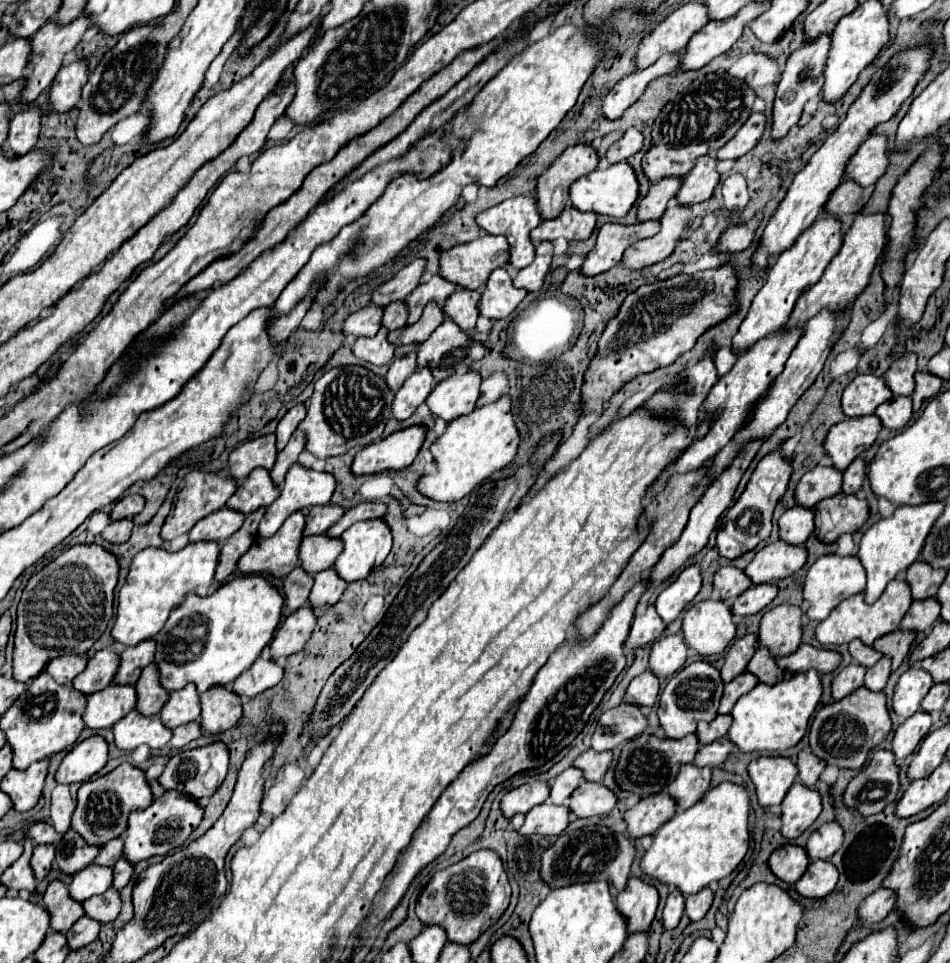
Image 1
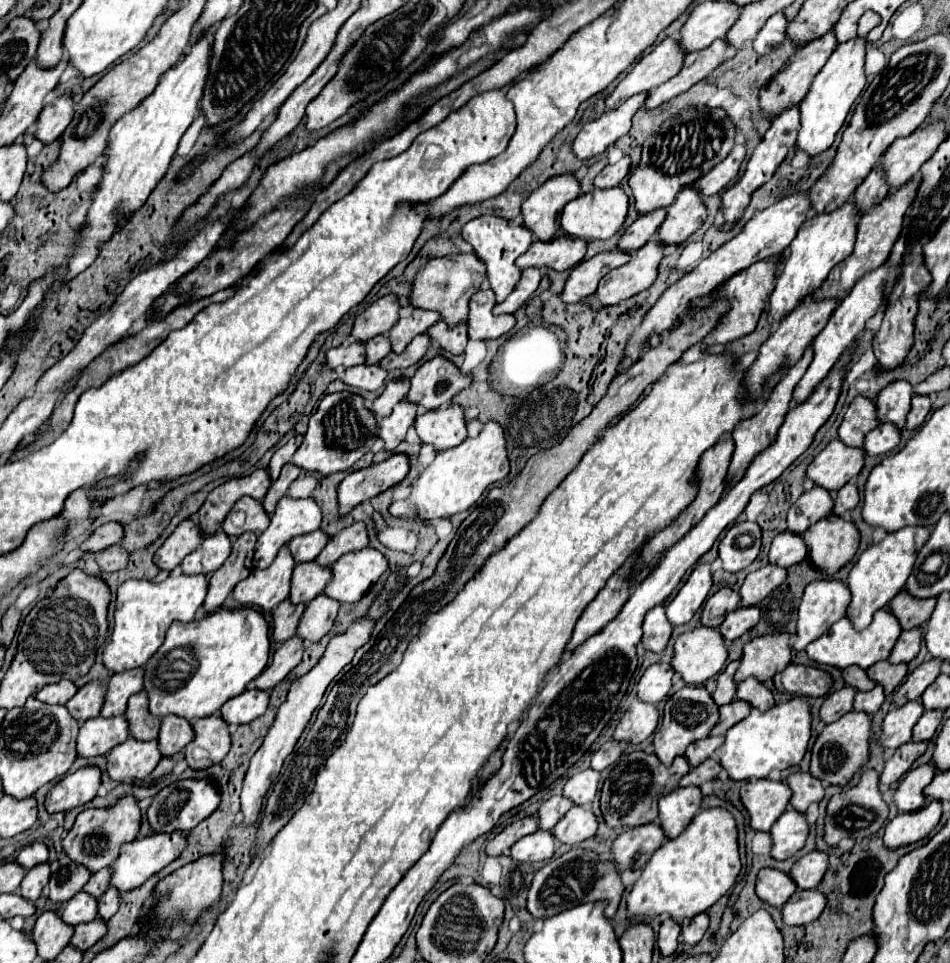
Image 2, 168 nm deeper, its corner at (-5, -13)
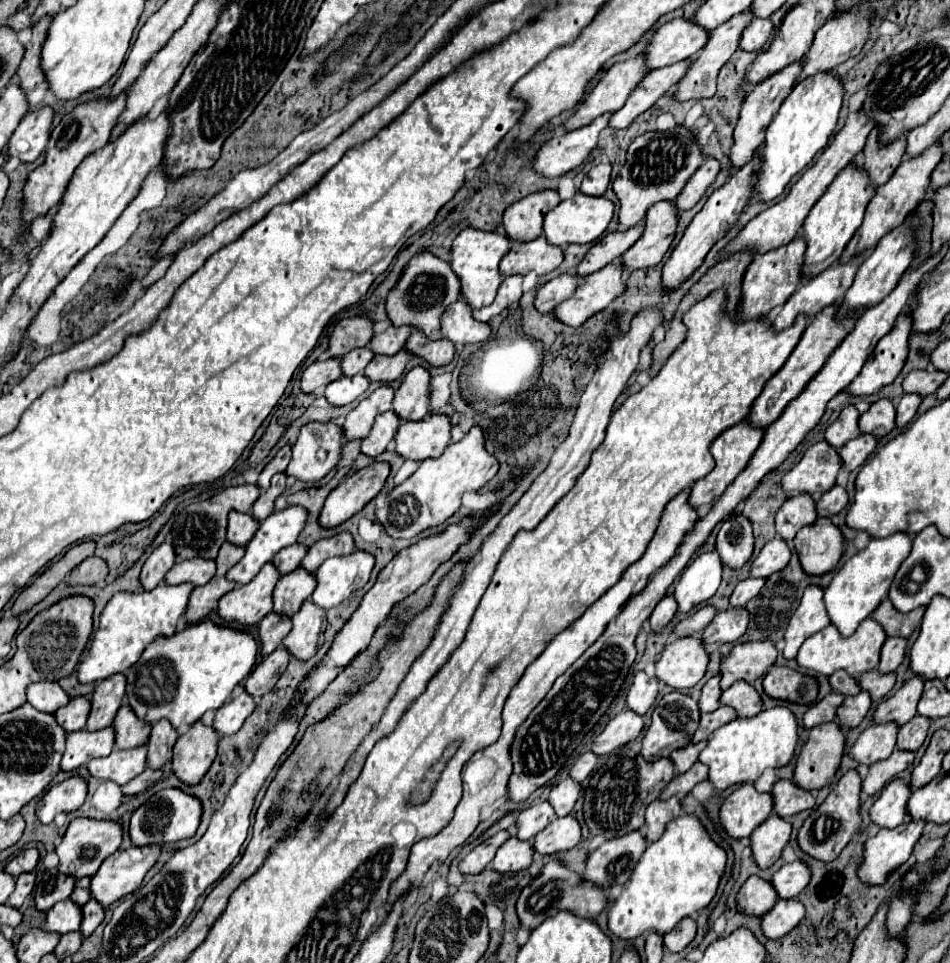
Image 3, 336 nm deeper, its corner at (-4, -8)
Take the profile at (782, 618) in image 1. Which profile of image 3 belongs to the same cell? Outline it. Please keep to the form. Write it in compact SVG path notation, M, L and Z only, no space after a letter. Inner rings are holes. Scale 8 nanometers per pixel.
M747 641L731 649L721 665L721 689L727 689L739 679L755 683L775 663L777 649L773 641Z

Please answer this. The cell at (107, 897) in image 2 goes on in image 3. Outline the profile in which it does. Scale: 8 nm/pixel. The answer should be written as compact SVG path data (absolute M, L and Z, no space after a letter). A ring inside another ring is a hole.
M89 899L89 903L83 905L83 923L81 923L81 933L83 933L85 937L89 937L89 935L99 927L99 923L103 921L103 917L105 917L105 909L103 909L97 901Z

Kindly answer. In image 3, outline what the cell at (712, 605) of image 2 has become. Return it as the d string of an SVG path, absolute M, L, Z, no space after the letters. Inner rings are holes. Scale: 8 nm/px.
M705 605L701 609L697 609L695 613L687 615L683 621L679 621L673 631L679 637L697 637L713 621L715 615L717 615L717 609L713 605Z

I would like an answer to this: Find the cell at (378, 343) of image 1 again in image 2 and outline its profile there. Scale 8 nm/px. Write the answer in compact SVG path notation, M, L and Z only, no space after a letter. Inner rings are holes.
M360 364L360 366L354 366L352 370L346 370L342 382L346 386L358 388L358 390L370 390L370 392L374 392L374 390L378 390L384 384L386 376L388 376L386 370L380 370L378 364L376 366L364 366L364 364Z

